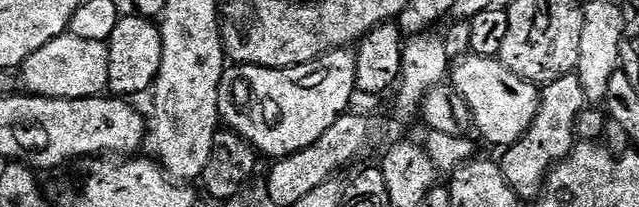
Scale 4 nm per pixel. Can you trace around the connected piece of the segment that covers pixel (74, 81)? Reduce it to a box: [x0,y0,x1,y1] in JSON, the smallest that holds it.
[21,32,111,98]

